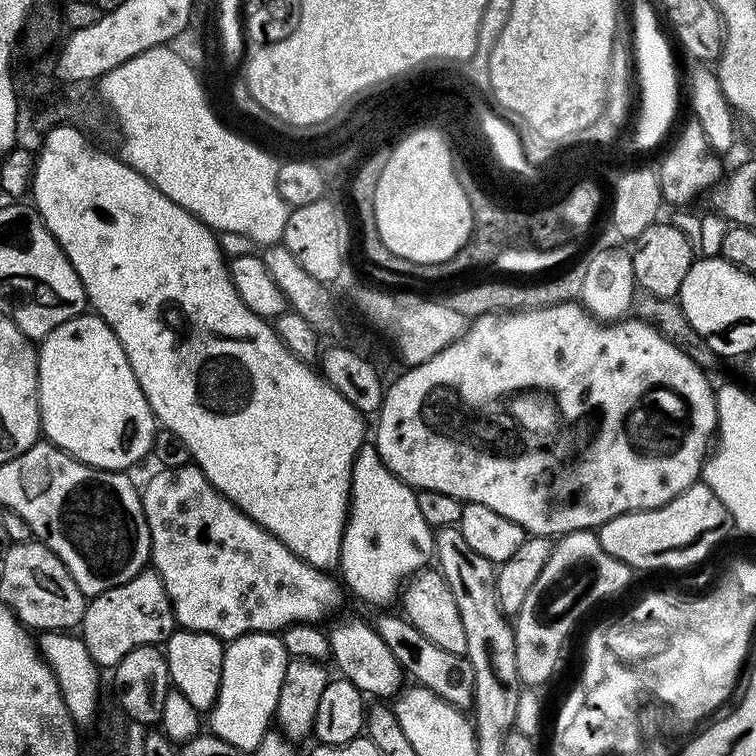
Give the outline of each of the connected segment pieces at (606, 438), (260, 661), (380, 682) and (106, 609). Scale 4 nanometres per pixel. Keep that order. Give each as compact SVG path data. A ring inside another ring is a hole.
M573 302L571 304L555 304L546 306L538 310L526 310L525 312L491 312L485 316L480 316L477 320L471 321L467 325L466 331L446 350L438 350L434 358L430 358L421 364L413 364L403 369L405 372L396 381L387 385L384 393L384 400L380 404L380 411L375 413L376 437L374 443L382 462L398 478L402 478L411 488L425 492L426 490L438 490L438 494L450 494L450 498L458 498L461 502L469 504L481 504L490 506L497 514L502 514L502 518L510 518L510 522L518 522L518 526L524 528L525 533L533 536L550 536L559 538L566 532L583 532L585 530L599 530L603 524L610 522L610 518L618 518L627 512L645 512L651 508L661 508L666 502L670 502L678 494L682 494L694 483L697 483L701 475L701 468L706 457L709 455L710 445L717 435L718 410L716 409L716 393L714 384L708 381L709 373L705 369L696 365L693 360L674 342L670 342L654 326L650 326L645 320L639 318L625 318L615 322L601 322L595 316L591 316L584 308L583 304ZM436 384L453 384L455 388L460 388L460 394L471 401L485 401L493 398L503 399L512 390L523 389L526 386L546 386L550 391L547 393L548 402L546 408L550 414L556 416L564 446L568 452L580 456L586 462L587 471L596 472L593 476L587 476L587 471L568 469L568 476L556 476L556 504L548 504L552 488L552 470L547 471L548 464L544 456L520 456L520 460L496 460L496 456L484 456L484 452L472 452L472 448L460 448L460 444L452 444L449 440L440 440L440 436L432 436L424 424L420 424L420 400L424 400L424 392L428 388L436 388Z
M247 632L236 640L227 641L222 662L222 682L218 690L216 704L207 713L206 724L211 735L222 742L234 746L242 754L250 754L262 742L264 735L273 727L276 707L278 706L278 690L282 690L282 678L286 674L286 666L290 657L284 649L283 639L271 632Z
M352 616L349 620L340 620L333 628L327 629L330 650L332 651L331 663L336 663L336 668L343 679L354 682L358 690L368 698L395 697L401 691L400 676L402 669L399 662L390 652L390 647L382 640L371 623L368 624L358 617Z
M145 570L139 572L134 578L130 578L130 582L122 582L122 586L114 586L110 590L106 590L102 594L91 597L84 606L84 618L80 621L78 629L79 635L84 637L86 642L86 650L90 650L90 658L94 658L94 662L99 664L101 669L112 670L115 669L118 662L122 662L122 658L126 658L126 654L130 654L130 650L134 650L138 646L146 646L147 644L154 644L157 646L163 645L168 637L172 635L174 629L177 627L176 617L172 615L172 603L166 594L166 586L162 586L162 578L154 570Z

